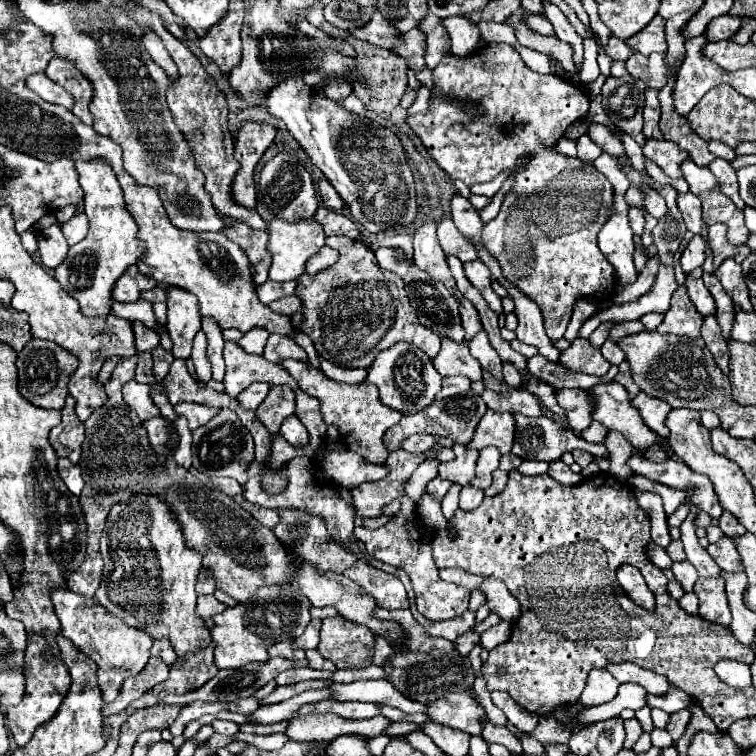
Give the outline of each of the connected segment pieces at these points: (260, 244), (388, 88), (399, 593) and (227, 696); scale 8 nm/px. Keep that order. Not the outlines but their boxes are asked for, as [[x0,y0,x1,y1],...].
[[223,224,271,284],[341,32,407,114],[343,560,410,610],[163,658,297,736]]

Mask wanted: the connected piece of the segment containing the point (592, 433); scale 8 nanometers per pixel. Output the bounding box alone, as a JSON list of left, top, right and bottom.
[581,422,609,444]

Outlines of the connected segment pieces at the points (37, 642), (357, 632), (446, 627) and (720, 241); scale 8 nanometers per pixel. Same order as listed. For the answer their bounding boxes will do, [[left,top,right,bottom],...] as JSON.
[[5,634,71,746],[317,616,375,670],[411,606,475,642],[709,224,751,266]]

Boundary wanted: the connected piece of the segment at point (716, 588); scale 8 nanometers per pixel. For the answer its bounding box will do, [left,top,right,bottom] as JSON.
[693,578,731,626]

